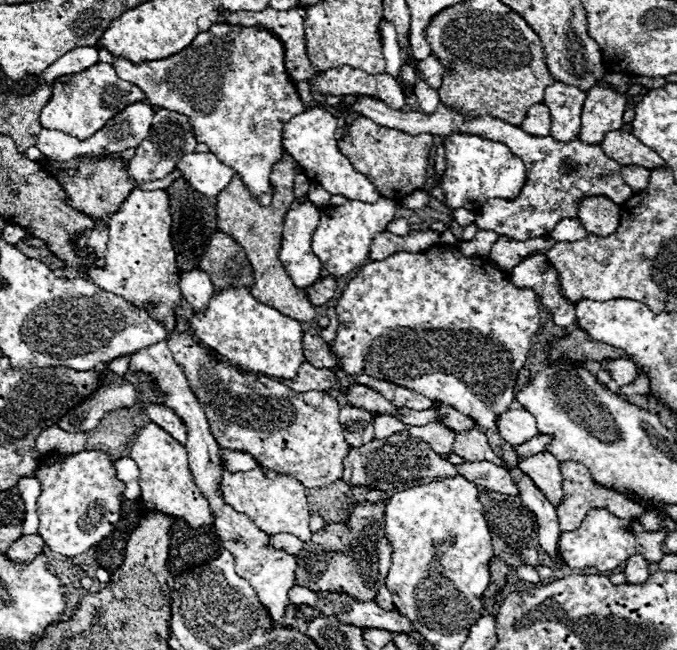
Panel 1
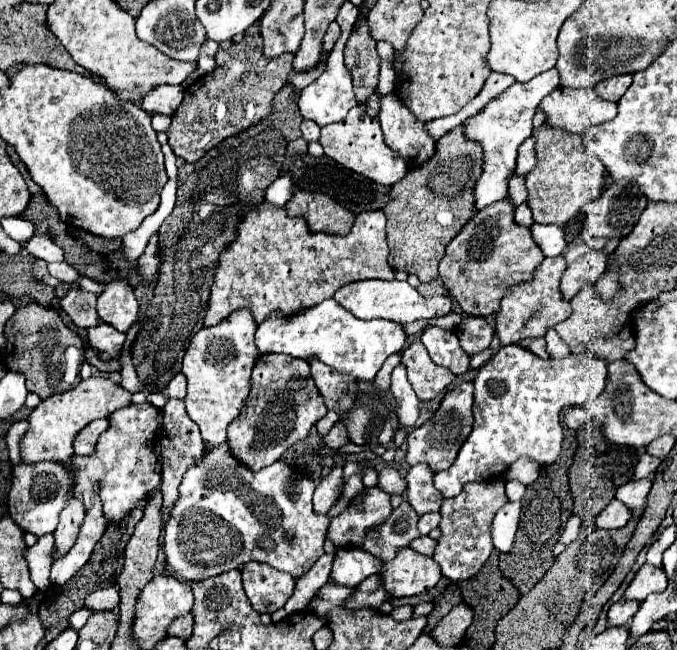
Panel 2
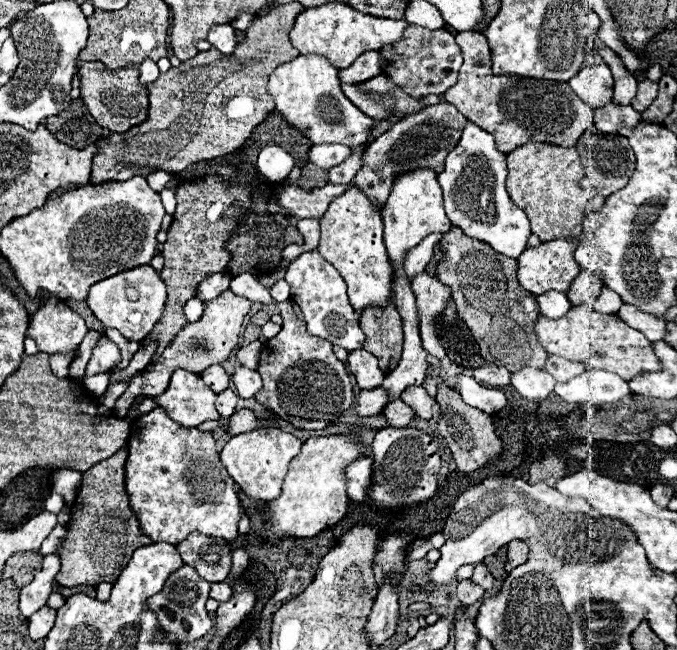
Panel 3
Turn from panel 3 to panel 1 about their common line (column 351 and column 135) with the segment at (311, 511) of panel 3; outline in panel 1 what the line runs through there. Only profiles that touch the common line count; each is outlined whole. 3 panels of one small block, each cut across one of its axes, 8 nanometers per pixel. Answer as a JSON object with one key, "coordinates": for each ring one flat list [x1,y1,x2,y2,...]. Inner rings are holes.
{"coordinates":[[148,422,144,428,140,428,128,456,140,468,140,498,136,500,140,512,162,512,166,516,182,518,190,528,214,528,214,514,194,482,188,466,188,452,180,442,176,442,158,424]]}

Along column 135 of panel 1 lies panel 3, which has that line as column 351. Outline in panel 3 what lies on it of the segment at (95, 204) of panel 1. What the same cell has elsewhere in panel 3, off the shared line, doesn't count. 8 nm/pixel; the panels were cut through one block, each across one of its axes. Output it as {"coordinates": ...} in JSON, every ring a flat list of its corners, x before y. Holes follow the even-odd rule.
{"coordinates":[[446,102,426,106,422,112,402,118,388,132,384,132,382,136,378,136,374,142,370,142,366,146,362,170,358,170,358,174,354,176,350,186,364,192,370,198,370,202,382,210,390,196,392,180,396,180,398,174,424,170,424,168,434,170,436,176,442,174,446,154,450,154,452,148,458,144,466,122,468,120,454,106,450,106]]}

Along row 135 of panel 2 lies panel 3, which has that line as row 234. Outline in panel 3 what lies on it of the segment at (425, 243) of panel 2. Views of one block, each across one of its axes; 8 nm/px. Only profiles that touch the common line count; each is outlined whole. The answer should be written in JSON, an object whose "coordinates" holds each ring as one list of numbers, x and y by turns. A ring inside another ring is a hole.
{"coordinates":[[450,228,440,240,440,248,444,250,444,258,438,264,436,276,442,284,452,288,452,300,460,318,472,330,480,354,488,362,502,364,510,372,518,372,518,368,526,366,544,368,550,354,542,348,534,332,534,324,542,314,536,296,518,284,518,262,494,252,486,242,462,234,460,228]]}

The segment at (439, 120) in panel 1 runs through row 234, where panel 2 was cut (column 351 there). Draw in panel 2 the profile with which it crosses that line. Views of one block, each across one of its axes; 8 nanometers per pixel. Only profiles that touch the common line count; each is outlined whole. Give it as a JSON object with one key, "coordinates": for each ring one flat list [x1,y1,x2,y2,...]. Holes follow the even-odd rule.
{"coordinates":[[366,488,364,506,354,506,350,500,346,510,330,522,328,538,336,546,362,548,366,530,384,522,390,516,390,512,390,496,380,488]]}

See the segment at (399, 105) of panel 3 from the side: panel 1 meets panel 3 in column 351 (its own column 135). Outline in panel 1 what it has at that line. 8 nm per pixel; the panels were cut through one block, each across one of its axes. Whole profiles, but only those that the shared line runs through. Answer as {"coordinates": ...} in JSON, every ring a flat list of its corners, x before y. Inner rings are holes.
{"coordinates":[[98,62,78,74,68,74,54,82,54,94,40,114,40,124,44,128,62,130,78,140,88,140,114,114,122,112,122,108,136,100,144,100,144,92,136,84,118,78,116,70,110,64]]}

